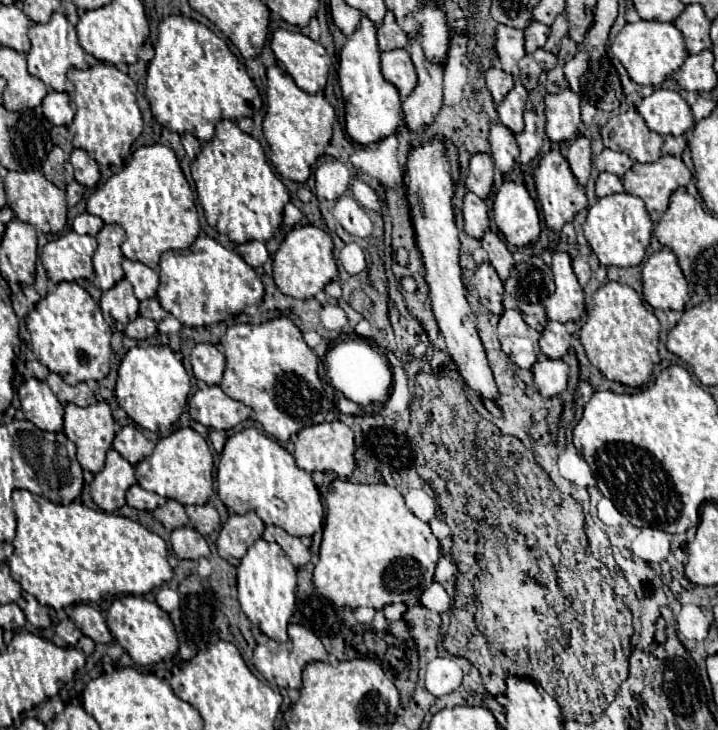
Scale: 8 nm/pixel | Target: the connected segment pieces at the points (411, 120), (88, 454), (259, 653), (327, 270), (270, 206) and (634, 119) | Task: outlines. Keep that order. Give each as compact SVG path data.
M421 36L409 40L411 60L415 64L419 82L415 90L403 100L405 122L413 132L421 132L425 124L431 124L435 114L443 106L443 66L425 60L421 52Z
M95 402L87 408L65 406L65 436L77 446L77 462L83 470L101 472L105 454L115 438L115 420L107 402Z
M289 626L289 642L279 644L275 640L267 640L265 644L257 644L255 654L253 654L253 666L257 668L257 672L269 682L279 686L279 688L301 688L301 672L309 662L327 662L327 650L321 644L321 640L309 632L303 626Z
M315 226L293 228L273 256L273 280L277 288L291 298L301 298L301 300L313 298L337 276L339 276L339 270L333 258L331 236Z
M221 120L215 126L213 140L207 142L201 154L193 160L191 172L209 226L219 234L225 234L233 244L245 244L251 240L267 242L281 226L283 208L289 202L289 190L267 164L263 146L249 134L241 132L235 122Z
M633 108L613 116L601 128L601 136L605 148L625 152L633 162L645 164L661 158L663 138L657 132L651 132L645 120Z

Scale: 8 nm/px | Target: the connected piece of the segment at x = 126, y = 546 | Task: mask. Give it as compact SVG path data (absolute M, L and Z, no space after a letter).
M13 490L13 510L17 516L17 536L13 540L15 552L9 558L11 576L43 606L63 610L81 602L101 604L107 596L145 596L173 578L173 570L167 562L165 540L133 520L91 510L81 502L53 504L43 496L31 494L29 490Z

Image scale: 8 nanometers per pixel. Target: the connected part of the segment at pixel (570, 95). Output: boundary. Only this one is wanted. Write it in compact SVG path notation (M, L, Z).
M565 88L559 94L545 96L545 116L547 116L547 136L551 142L573 140L581 128L579 96Z

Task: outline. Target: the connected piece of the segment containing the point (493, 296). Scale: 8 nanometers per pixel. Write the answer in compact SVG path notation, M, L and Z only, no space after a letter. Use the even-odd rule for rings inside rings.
M483 262L483 264L477 266L477 272L475 272L473 278L475 278L475 286L477 286L477 292L479 292L481 304L489 312L501 314L503 312L503 304L501 304L503 282L499 280L497 270L489 262Z

